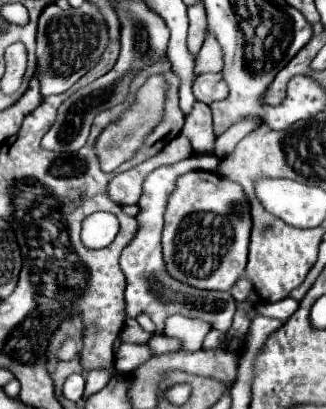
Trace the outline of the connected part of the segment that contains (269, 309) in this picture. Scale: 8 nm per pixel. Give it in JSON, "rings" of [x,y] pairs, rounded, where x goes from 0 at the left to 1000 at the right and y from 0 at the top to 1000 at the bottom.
{"rings":[[[877,726],[865,736],[847,736],[847,741],[785,741],[785,760],[798,770],[822,770],[822,775],[853,775],[859,785],[877,785],[902,760],[914,756],[914,736]]]}

